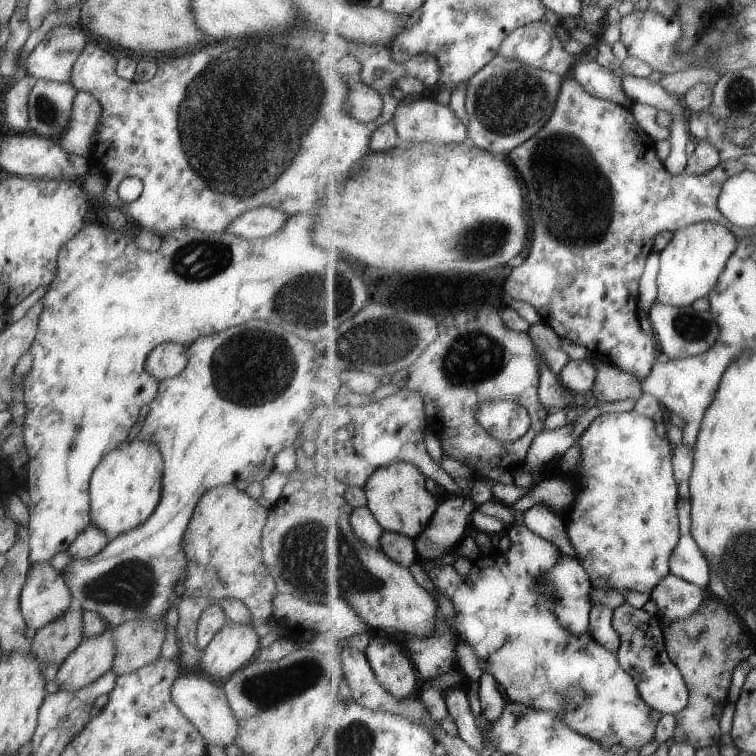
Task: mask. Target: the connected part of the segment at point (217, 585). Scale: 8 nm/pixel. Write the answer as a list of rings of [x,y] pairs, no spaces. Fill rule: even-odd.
[[[235,485],[216,486],[208,489],[200,497],[193,510],[192,520],[184,532],[184,554],[188,558],[186,572],[176,584],[178,596],[208,596],[208,598],[230,598],[246,604],[254,621],[267,623],[273,621],[274,599],[279,594],[272,574],[262,562],[262,531],[268,518],[269,509],[262,507],[256,499],[252,499],[246,491],[239,490]]]

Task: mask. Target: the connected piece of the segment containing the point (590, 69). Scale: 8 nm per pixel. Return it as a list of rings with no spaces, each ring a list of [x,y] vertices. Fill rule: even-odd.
[[[586,52],[579,55],[571,76],[579,80],[588,92],[598,98],[611,100],[631,109],[636,103],[634,99],[629,99],[622,75],[600,64],[597,58],[591,59]]]

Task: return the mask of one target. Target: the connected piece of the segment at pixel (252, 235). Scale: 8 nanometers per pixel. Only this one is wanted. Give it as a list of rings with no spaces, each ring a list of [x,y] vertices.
[[[269,206],[256,207],[232,220],[226,231],[246,240],[264,238],[279,233],[289,218],[290,216],[280,212],[280,209]]]

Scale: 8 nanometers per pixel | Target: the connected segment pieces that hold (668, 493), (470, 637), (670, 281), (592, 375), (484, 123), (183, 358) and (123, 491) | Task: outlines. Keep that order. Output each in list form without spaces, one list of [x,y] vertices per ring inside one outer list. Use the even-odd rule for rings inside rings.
[[[610,412],[596,417],[596,420],[588,427],[588,430],[583,434],[579,443],[581,448],[581,459],[575,471],[578,471],[579,484],[581,487],[577,491],[577,499],[571,510],[568,510],[565,516],[568,517],[567,524],[570,528],[570,533],[574,546],[578,550],[578,558],[584,563],[588,572],[593,578],[593,588],[605,588],[606,590],[618,589],[628,592],[637,590],[640,592],[648,592],[654,594],[654,590],[660,586],[660,583],[666,576],[672,574],[671,560],[675,554],[676,548],[679,547],[680,539],[683,536],[681,530],[681,516],[679,512],[679,504],[681,499],[680,485],[675,475],[674,466],[674,444],[668,438],[662,438],[660,432],[656,430],[656,422],[646,415],[639,412]]]
[[[526,524],[514,525],[507,534],[512,542],[509,550],[495,552],[488,558],[481,556],[474,561],[470,574],[462,574],[455,564],[436,564],[430,568],[428,574],[435,586],[455,605],[455,628],[461,640],[472,646],[483,672],[498,678],[511,701],[550,710],[556,716],[560,714],[574,730],[599,740],[606,748],[620,744],[627,750],[642,750],[654,740],[656,728],[665,714],[644,700],[636,676],[620,664],[619,652],[613,652],[596,640],[590,630],[576,634],[560,620],[560,614],[556,612],[560,606],[560,592],[542,580],[563,559],[560,547]]]
[[[697,222],[678,229],[669,245],[661,251],[659,300],[672,306],[693,306],[696,300],[709,296],[720,284],[728,261],[740,246],[739,237],[720,222]]]
[[[588,358],[583,361],[572,360],[559,376],[566,388],[582,396],[590,390],[595,390],[599,372],[596,364]]]
[[[502,54],[496,56],[487,67],[482,68],[468,81],[466,108],[470,118],[469,138],[480,148],[508,156],[526,140],[536,136],[552,120],[566,77],[559,73],[534,68],[520,60],[508,60]]]
[[[178,342],[159,344],[146,359],[146,370],[158,381],[179,375],[188,364],[186,345]]]
[[[134,438],[106,452],[90,479],[91,524],[114,540],[116,536],[144,524],[160,502],[163,491],[164,460],[156,444]]]

